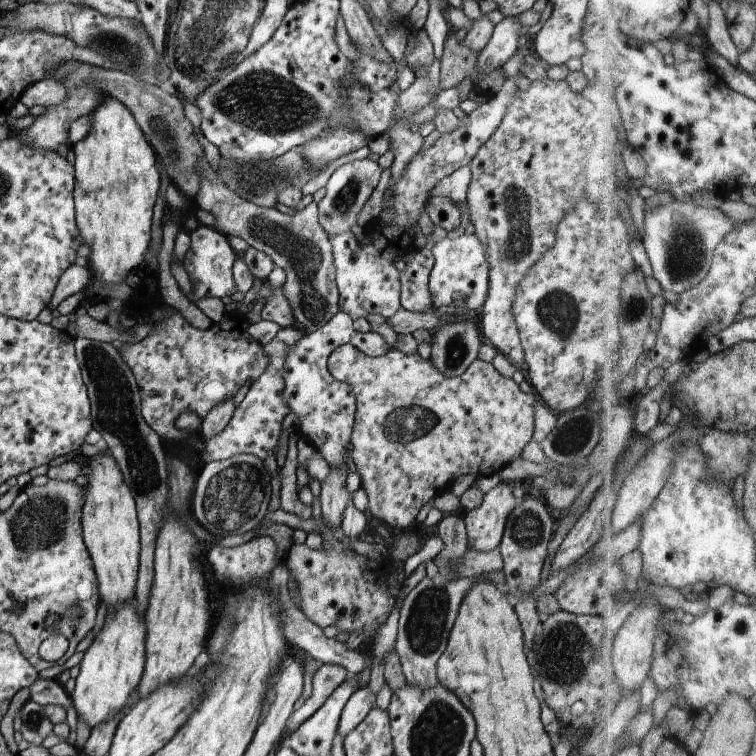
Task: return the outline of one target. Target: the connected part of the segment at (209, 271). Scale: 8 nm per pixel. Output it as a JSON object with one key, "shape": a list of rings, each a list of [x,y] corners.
{"shape":[[[199,224],[199,227],[190,234],[190,238],[191,246],[183,260],[183,267],[190,277],[193,296],[221,299],[224,296],[232,295],[236,291],[232,273],[236,256],[228,243],[228,237],[215,228]]]}

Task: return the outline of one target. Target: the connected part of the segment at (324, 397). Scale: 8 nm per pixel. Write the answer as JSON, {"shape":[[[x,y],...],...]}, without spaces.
{"shape":[[[339,310],[324,327],[318,328],[312,333],[304,333],[303,338],[299,339],[287,353],[283,370],[281,371],[281,378],[285,387],[282,392],[283,400],[288,409],[298,417],[297,432],[321,453],[330,467],[342,467],[347,474],[348,470],[346,470],[346,464],[343,462],[343,454],[346,452],[346,446],[351,440],[351,433],[355,424],[355,395],[353,394],[353,389],[347,383],[335,380],[330,375],[327,370],[327,359],[338,346],[347,343],[352,344],[365,356],[371,358],[380,357],[390,350],[390,346],[386,345],[380,334],[372,331],[357,333],[353,329],[353,322],[354,320],[345,311]]]}

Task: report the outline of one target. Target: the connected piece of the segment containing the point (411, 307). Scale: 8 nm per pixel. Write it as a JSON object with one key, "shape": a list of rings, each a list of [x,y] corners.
{"shape":[[[415,250],[406,259],[406,268],[400,272],[401,306],[407,312],[422,313],[433,309],[429,292],[429,274],[434,266],[432,250]]]}

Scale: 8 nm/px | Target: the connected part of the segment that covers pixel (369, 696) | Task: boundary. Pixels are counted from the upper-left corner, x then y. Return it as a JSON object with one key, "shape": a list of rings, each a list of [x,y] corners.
{"shape":[[[367,687],[358,688],[350,696],[342,710],[339,726],[337,727],[337,734],[342,739],[342,742],[352,730],[355,730],[360,725],[360,722],[364,721],[364,718],[367,718],[367,715],[374,708],[376,700],[376,695]]]}

